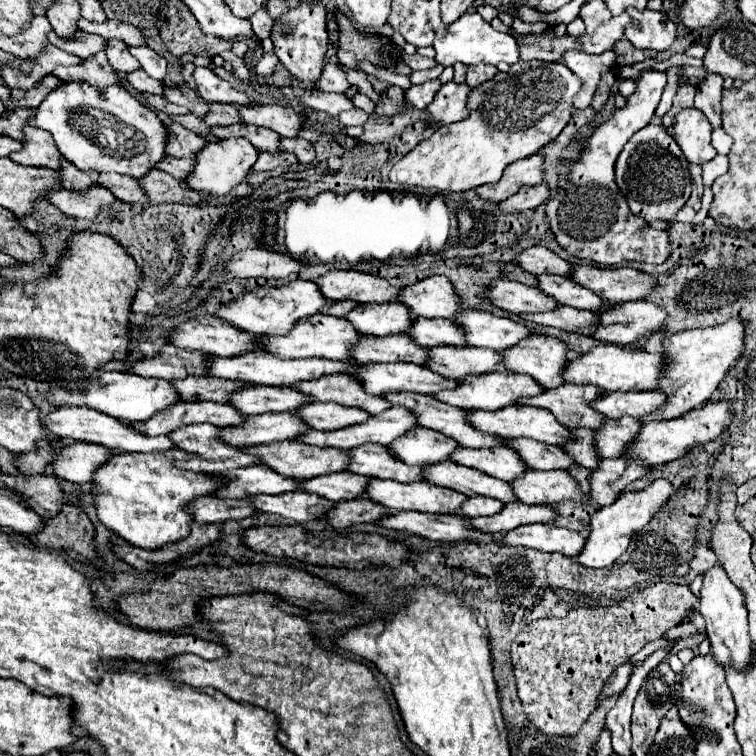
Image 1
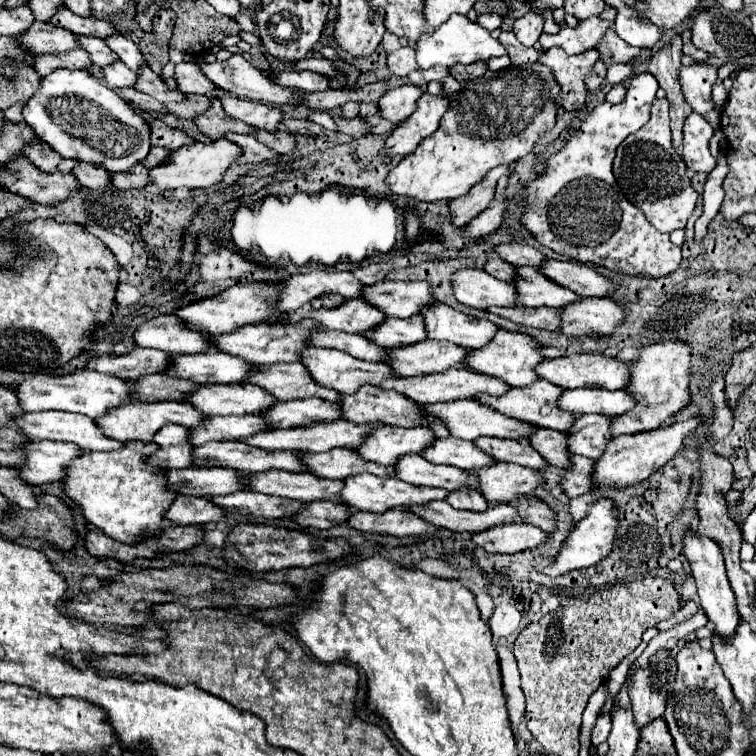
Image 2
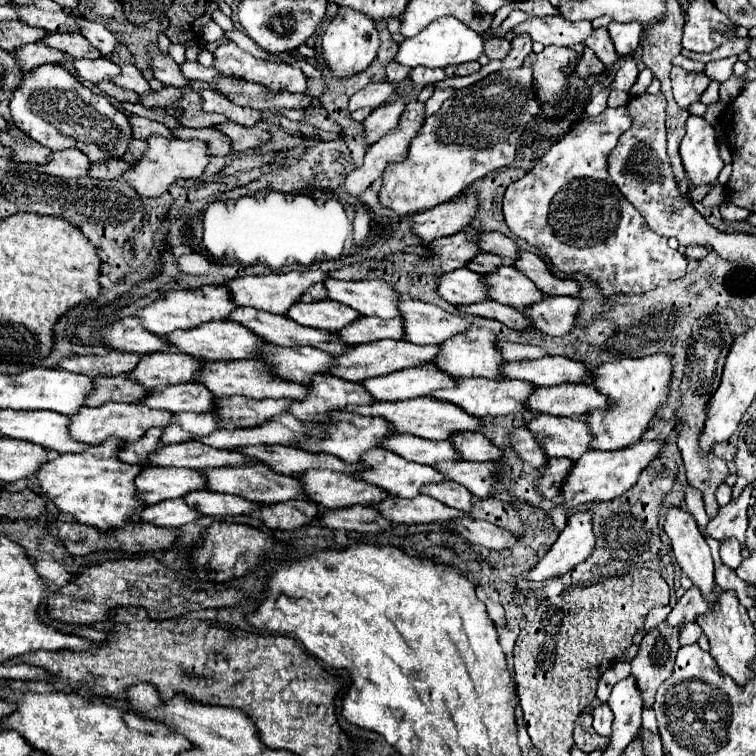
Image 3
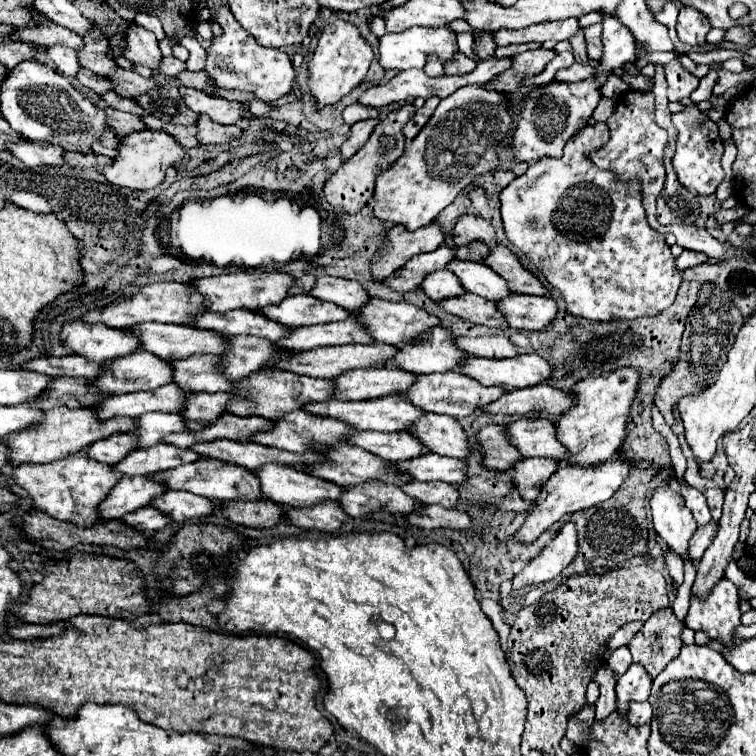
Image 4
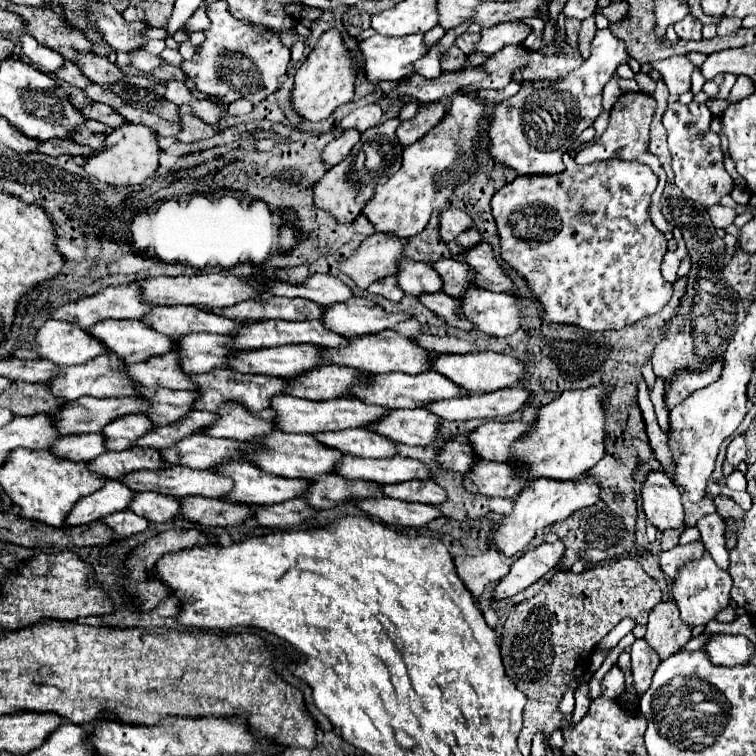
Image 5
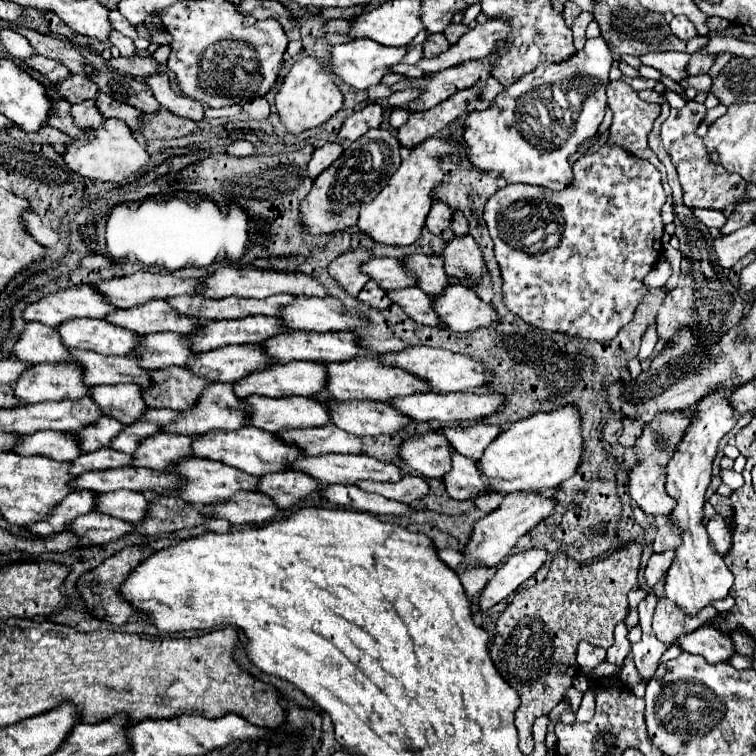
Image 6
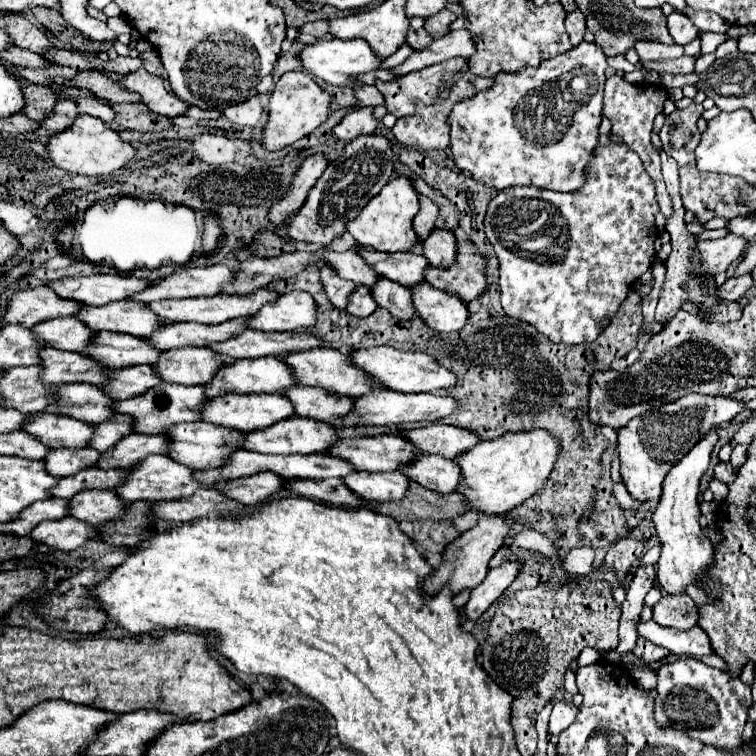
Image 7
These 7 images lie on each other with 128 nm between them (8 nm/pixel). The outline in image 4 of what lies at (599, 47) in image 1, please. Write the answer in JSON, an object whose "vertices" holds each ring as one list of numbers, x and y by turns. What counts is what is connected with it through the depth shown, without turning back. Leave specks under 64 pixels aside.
{"vertices":[[558,20,558,22,540,22,540,24,530,24,520,30,506,30,500,28,496,30,494,42,496,46,508,46,508,44,528,44,528,42,546,42,546,40,570,40,574,32,578,30,578,20]]}

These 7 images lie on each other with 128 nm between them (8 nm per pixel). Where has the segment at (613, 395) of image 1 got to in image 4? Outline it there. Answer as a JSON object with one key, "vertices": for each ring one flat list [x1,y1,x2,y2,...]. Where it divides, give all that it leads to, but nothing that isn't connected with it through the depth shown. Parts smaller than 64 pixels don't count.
{"vertices":[[536,384,532,388,512,390,508,394,502,394,498,400,482,406,482,412,490,414,538,414,548,412,552,416,560,416,570,408,572,404,570,392,560,392,548,384]]}

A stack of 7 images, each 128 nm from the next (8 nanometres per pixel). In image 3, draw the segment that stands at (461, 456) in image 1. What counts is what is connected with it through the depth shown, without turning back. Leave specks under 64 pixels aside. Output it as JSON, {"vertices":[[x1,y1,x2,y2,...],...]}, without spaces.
{"vertices":[[390,434,380,442,380,448,394,452,410,462,434,466,440,460,458,460,450,440,424,440,412,434]]}

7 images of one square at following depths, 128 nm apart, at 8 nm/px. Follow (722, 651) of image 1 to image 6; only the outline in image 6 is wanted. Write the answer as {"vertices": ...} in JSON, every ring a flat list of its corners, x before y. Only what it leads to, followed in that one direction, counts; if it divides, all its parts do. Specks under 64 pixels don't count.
{"vertices":[[692,408,674,410,674,412,660,412,658,416,654,416,652,422,648,422,644,426,642,434,636,438,634,450,636,450,638,462,628,474,628,478,630,478,628,494,630,494,630,500,634,500,634,504,638,508,642,508,652,518,666,518,668,512,672,512,672,504,676,504,676,500,672,500,672,496,668,496,668,492,664,490,666,464,672,458,676,444,682,440,682,436,686,434,692,420,694,420]]}

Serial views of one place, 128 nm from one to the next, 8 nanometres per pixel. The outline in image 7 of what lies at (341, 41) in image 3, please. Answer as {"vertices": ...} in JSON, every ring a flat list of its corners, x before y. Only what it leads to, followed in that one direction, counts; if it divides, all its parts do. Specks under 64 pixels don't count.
{"vertices":[[286,72,276,82,268,100,268,124,262,130,262,146,270,152,282,150,296,140,308,136,330,116,330,96,318,84,312,82,308,72]]}

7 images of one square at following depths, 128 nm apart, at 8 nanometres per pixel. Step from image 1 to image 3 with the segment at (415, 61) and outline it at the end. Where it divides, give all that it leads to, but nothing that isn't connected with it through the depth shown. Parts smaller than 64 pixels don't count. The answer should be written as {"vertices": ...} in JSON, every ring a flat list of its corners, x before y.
{"vertices":[[390,62,386,66,386,80,389,82,401,82,404,78,408,77,409,72,410,68]]}

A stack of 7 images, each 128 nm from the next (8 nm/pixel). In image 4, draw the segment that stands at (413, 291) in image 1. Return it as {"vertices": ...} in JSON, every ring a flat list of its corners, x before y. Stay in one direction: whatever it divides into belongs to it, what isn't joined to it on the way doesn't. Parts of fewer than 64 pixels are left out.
{"vertices":[[320,276,310,290,310,296,332,302,344,310,362,308,368,300,368,294,364,292,364,288,360,288,360,284,356,284,356,280,344,280,334,276]]}

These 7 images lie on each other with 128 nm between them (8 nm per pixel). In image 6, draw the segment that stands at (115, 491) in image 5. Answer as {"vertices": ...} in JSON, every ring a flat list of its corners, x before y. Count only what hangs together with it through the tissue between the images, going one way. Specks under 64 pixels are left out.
{"vertices":[[70,492,52,512,46,516,46,522,54,528,54,532,62,532,64,524,72,522,76,516,92,512,96,506,96,494,92,492]]}

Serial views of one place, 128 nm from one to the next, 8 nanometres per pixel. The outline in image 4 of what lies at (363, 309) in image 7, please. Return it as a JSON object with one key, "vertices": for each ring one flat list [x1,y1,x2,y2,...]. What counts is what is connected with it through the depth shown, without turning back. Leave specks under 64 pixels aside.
{"vertices":[[442,244,434,252,426,252,410,258,402,268,398,268,392,276,388,276,384,284,396,292,414,290,420,284,420,278,426,276,426,272,434,272,436,268,446,268,446,264,452,262,452,258,456,258,454,250]]}

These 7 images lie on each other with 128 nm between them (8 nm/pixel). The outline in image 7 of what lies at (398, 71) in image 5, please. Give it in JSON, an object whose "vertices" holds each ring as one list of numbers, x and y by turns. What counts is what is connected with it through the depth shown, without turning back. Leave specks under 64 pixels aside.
{"vertices":[[318,40,314,44,308,44,300,50,298,54,302,68,310,74,314,74,316,78,330,82,330,84,340,84,340,86,348,86,348,78,350,76,358,76,358,74,366,74,370,70,376,70,380,66,380,58,372,56,372,50,368,48,368,44,364,40]]}

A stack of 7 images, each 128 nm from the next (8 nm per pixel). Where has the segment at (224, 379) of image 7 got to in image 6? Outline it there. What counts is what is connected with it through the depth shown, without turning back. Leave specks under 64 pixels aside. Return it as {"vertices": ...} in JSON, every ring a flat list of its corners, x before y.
{"vertices":[[272,362,260,372,252,372,236,380,234,394,246,398,250,394,262,396,312,396,326,388,326,372,322,364,312,362]]}

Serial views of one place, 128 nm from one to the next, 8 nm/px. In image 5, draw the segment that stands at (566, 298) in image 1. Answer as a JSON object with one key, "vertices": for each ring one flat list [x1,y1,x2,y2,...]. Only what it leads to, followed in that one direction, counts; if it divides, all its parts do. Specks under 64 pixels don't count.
{"vertices":[[446,258,446,260,438,260,438,262,432,262,430,264,442,278,442,292,452,296,452,298,458,298,460,292,470,286,468,284,468,278,466,276,472,276,472,272,466,270,466,264,458,258]]}

